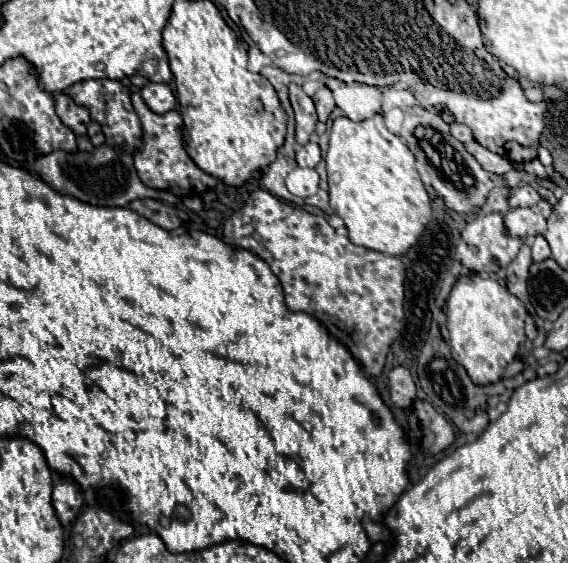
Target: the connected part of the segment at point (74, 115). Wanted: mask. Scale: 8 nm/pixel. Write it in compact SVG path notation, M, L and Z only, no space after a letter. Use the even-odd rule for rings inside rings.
M57 93L55 97L55 109L59 119L75 131L75 135L87 133L87 125L89 125L89 111L77 103L73 103L73 99L69 99L67 93Z

